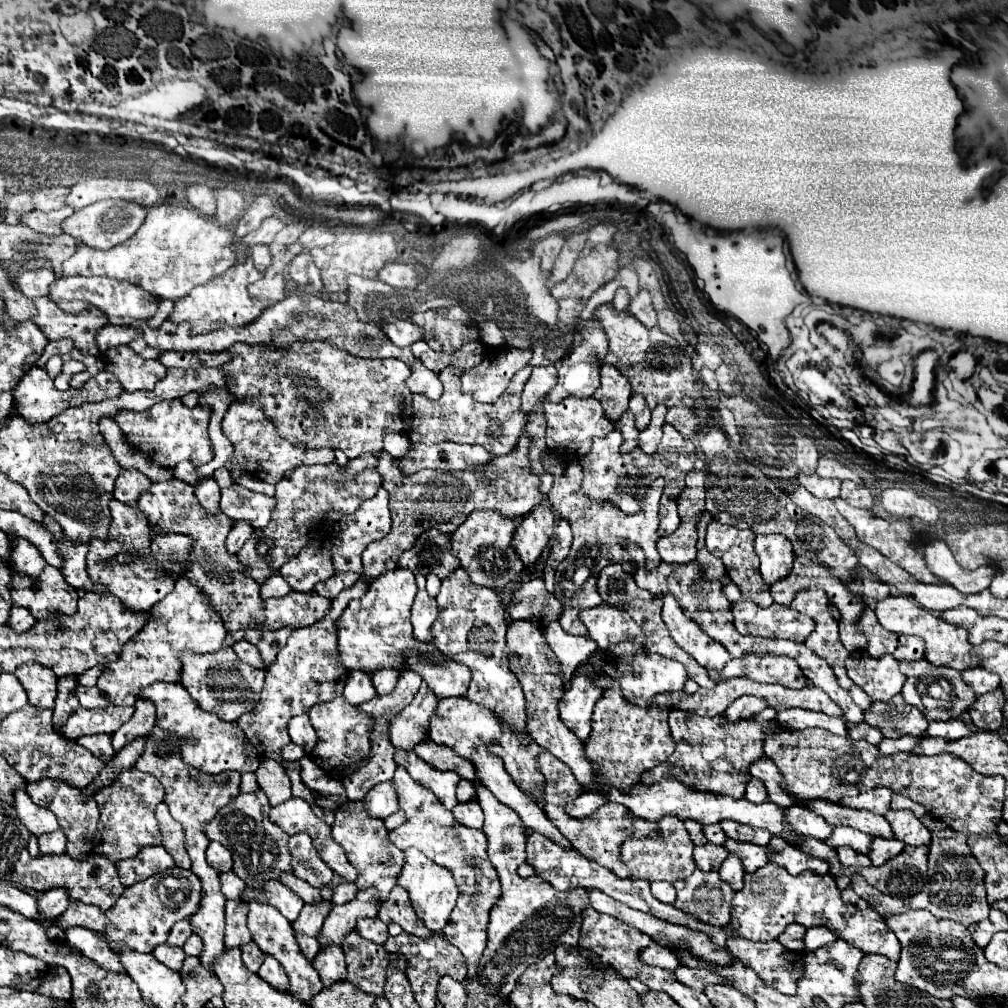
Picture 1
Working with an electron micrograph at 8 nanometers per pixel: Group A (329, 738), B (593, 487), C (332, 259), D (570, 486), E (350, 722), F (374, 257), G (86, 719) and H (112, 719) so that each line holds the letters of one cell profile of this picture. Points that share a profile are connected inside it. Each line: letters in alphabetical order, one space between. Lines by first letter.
A E
B
C F
D
G H

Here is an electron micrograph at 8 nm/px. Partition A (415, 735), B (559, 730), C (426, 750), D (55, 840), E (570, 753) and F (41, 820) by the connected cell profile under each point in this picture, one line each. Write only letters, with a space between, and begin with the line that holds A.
A
B E
C
D
F

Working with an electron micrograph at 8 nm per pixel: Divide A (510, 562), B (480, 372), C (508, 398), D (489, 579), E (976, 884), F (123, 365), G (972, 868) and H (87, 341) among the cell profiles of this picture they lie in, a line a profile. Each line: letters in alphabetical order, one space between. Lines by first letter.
A D
B
C
E G
F
H

